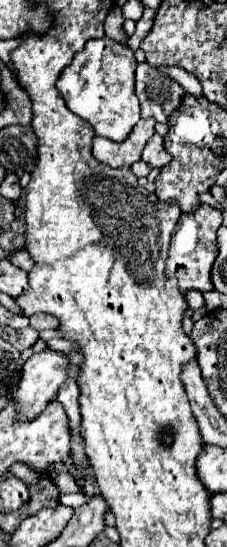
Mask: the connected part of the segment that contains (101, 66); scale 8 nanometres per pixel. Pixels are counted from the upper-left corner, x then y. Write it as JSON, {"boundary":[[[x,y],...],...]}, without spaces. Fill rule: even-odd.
{"boundary":[[[109,37],[91,39],[87,41],[87,47],[73,57],[71,65],[61,71],[57,89],[67,107],[77,117],[91,123],[95,135],[121,143],[141,119],[139,99],[135,95],[135,67],[137,61],[127,45]]]}

